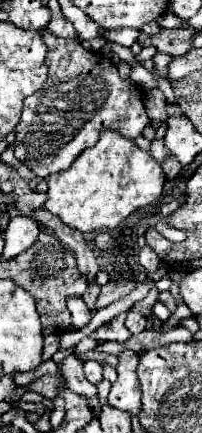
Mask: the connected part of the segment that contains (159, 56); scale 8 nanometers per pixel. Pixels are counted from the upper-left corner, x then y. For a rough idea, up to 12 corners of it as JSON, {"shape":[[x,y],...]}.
{"shape":[[166,53],[154,55],[154,73],[168,75],[168,65],[174,57]]}

